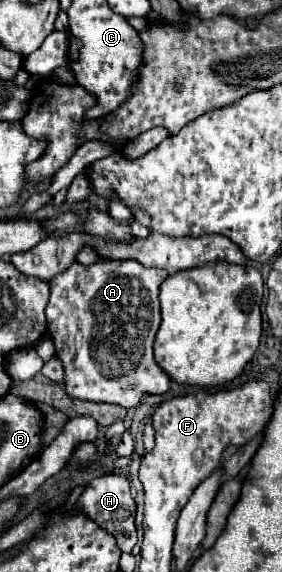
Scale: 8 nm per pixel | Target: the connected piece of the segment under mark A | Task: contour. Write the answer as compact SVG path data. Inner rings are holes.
M108 260L90 266L76 262L66 272L52 278L52 294L46 306L48 334L54 340L56 356L64 362L64 384L68 396L134 408L140 404L144 394L164 394L170 390L172 380L164 370L160 370L160 366L156 366L156 358L152 354L154 338L160 328L158 294L166 276L166 270L146 268L136 260Z

